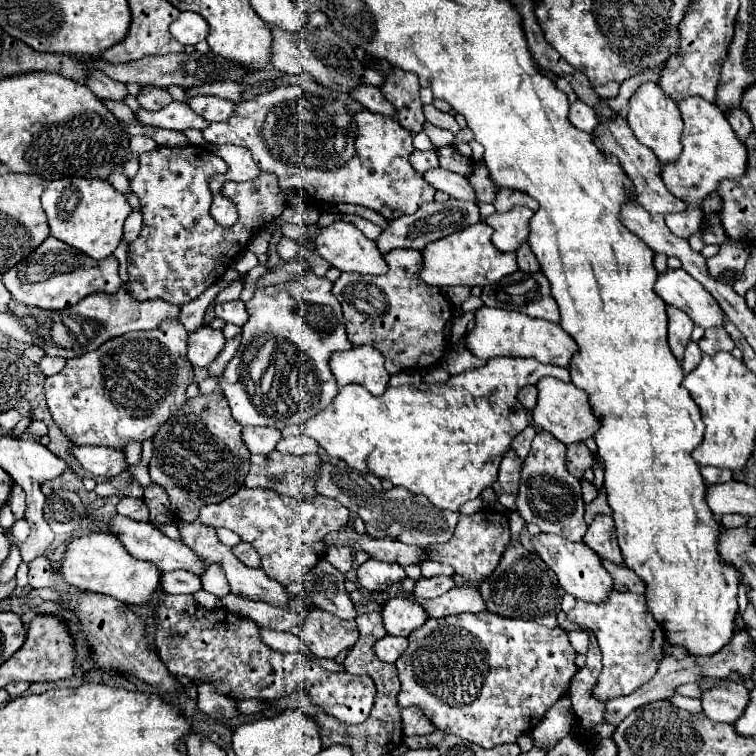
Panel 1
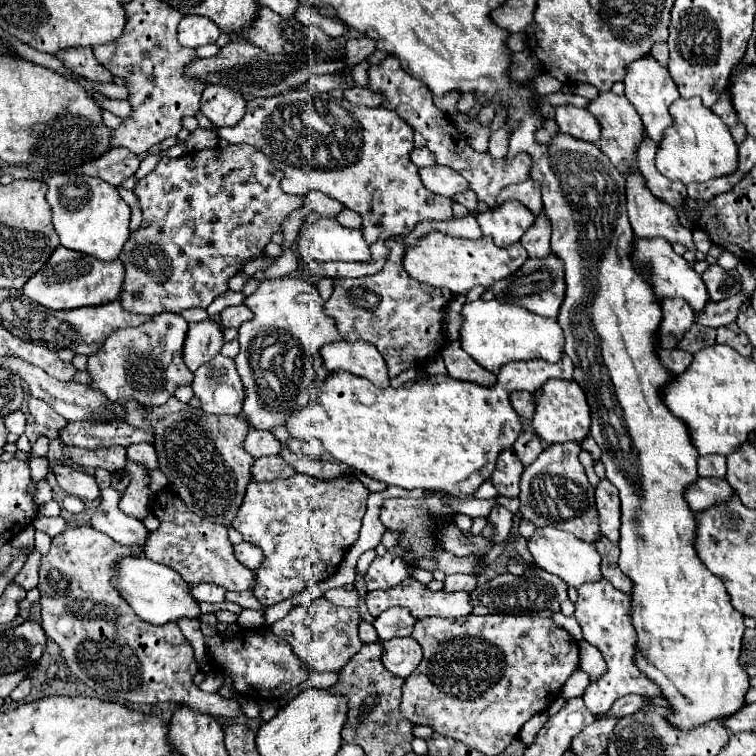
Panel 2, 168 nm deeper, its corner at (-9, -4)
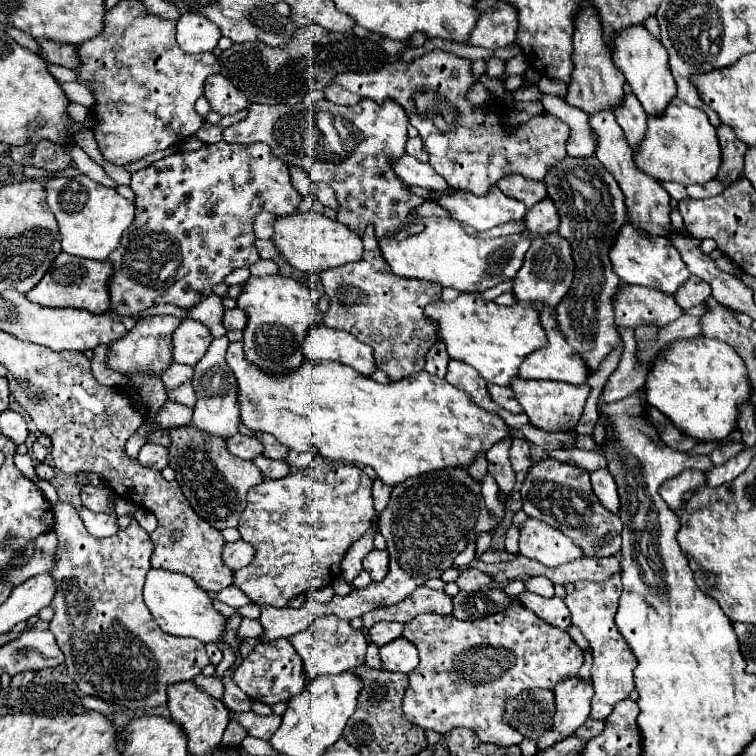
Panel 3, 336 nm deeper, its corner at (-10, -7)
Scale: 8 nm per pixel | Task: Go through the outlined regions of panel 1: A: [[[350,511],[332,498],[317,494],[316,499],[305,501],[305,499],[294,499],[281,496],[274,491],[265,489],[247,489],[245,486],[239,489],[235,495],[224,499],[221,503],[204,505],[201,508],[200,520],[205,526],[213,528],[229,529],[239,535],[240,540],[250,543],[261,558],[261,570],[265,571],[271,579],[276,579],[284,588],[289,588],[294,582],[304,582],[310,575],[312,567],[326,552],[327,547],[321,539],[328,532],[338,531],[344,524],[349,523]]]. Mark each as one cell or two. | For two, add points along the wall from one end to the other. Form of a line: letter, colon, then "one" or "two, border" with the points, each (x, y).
A: one

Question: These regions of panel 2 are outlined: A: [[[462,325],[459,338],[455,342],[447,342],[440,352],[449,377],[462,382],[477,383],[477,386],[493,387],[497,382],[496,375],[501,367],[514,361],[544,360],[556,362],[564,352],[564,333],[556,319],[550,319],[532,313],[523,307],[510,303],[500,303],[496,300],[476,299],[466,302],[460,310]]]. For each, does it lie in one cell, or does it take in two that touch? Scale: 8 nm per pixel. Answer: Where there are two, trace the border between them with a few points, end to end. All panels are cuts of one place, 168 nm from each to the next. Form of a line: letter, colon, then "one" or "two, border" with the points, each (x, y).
A: two, border (458, 339), (460, 347), (470, 357), (495, 375)

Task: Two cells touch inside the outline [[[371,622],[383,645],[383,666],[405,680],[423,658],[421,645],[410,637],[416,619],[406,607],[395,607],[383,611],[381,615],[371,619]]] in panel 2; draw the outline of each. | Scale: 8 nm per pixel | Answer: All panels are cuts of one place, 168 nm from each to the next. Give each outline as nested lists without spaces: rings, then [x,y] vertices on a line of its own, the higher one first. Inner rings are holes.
[[[406,607],[389,608],[381,615],[371,619],[380,642],[394,639],[394,637],[410,637],[416,623],[413,615],[410,615]]]
[[[394,637],[382,642],[381,661],[385,669],[405,680],[423,658],[421,645],[413,637]]]

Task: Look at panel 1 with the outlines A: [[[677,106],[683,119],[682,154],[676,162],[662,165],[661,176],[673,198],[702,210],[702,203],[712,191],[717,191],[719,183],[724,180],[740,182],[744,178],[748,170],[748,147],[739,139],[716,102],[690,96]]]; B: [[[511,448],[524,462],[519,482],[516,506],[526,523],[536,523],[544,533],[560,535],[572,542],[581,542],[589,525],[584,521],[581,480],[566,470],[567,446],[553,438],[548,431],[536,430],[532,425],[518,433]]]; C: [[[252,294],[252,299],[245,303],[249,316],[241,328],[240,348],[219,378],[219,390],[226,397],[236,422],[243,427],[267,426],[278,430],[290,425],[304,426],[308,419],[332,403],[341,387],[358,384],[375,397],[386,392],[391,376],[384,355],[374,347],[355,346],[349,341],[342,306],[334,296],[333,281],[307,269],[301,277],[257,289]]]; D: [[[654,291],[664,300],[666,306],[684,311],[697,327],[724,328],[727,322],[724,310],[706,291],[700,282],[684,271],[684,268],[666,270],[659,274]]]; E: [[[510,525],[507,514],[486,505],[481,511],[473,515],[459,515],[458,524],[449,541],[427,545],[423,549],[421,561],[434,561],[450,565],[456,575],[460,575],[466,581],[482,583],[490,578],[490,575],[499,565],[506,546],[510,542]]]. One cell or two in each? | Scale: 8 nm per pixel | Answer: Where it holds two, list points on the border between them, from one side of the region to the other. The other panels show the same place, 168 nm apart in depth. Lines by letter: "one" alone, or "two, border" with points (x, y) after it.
A: one
B: two, border (537, 431), (531, 440), (529, 452), (523, 460)
C: two, border (354, 346), (346, 350), (338, 350), (329, 358), (331, 372), (339, 387)
D: one
E: one

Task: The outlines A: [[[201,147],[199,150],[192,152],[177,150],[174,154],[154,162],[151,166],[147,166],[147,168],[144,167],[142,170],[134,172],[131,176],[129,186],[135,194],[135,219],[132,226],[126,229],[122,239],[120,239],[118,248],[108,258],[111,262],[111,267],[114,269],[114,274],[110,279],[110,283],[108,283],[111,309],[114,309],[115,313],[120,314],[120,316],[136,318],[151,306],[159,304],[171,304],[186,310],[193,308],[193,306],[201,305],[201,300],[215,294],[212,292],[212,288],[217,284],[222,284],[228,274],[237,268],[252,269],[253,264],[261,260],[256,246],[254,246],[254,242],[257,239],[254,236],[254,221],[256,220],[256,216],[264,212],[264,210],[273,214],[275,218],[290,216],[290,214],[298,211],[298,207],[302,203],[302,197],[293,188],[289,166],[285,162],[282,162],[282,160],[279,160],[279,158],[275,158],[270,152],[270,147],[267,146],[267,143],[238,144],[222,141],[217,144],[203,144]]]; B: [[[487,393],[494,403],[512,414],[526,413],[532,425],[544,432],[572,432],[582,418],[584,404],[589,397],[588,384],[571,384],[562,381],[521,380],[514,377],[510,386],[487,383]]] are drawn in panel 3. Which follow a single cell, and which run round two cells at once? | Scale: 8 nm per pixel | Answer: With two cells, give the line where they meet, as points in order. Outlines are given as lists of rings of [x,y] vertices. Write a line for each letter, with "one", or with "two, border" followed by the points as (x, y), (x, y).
A: one
B: two, border (510, 385), (513, 396), (523, 412)

